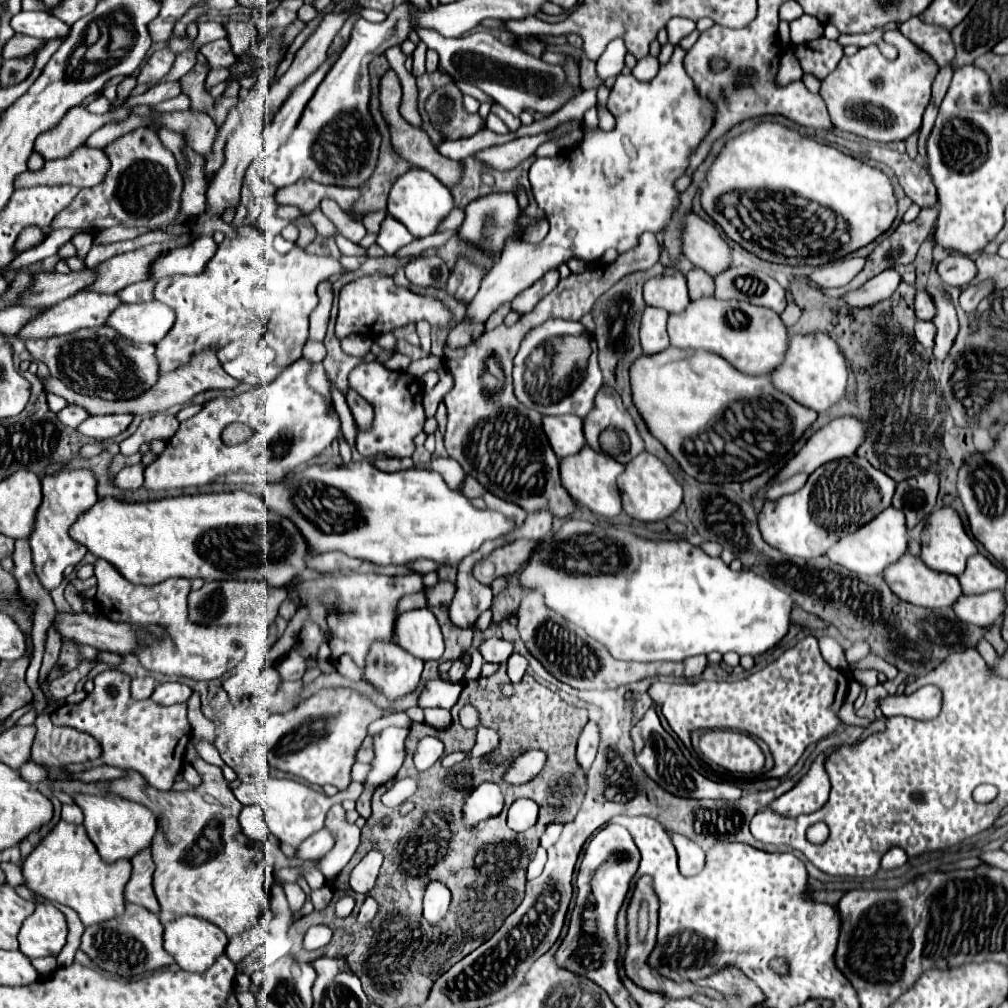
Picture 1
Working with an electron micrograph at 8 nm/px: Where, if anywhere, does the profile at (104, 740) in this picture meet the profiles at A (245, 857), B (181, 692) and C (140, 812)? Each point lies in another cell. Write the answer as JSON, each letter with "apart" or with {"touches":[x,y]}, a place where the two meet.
{"A":{"touches":[147,782]},"B":{"touches":[166,705]},"C":"apart"}

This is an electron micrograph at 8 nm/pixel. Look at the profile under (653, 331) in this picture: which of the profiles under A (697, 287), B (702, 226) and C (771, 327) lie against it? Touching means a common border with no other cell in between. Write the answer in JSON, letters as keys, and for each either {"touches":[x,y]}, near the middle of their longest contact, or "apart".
{"A":"apart","B":"apart","C":{"touches":[666,329]}}

